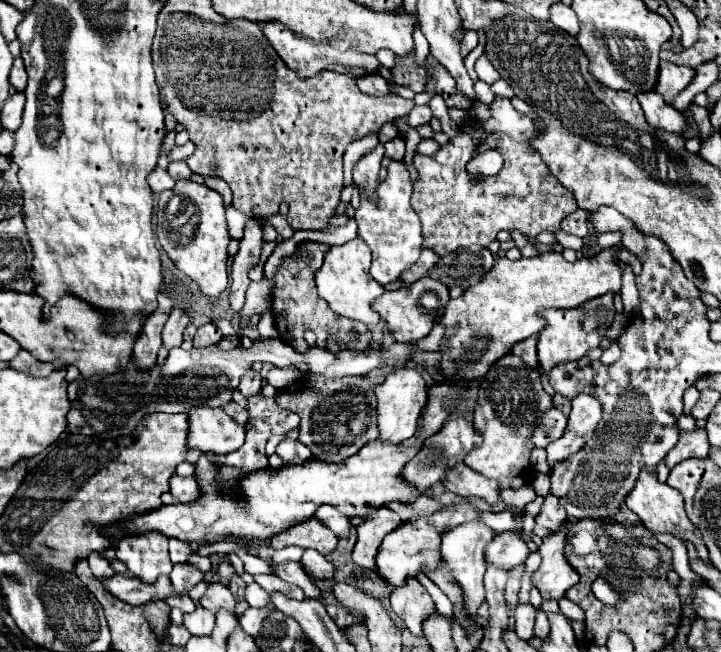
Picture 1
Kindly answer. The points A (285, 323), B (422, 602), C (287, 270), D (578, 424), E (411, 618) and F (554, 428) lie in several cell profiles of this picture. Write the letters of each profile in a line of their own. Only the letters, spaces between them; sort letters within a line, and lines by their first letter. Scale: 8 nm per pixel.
A C
B E
D
F

